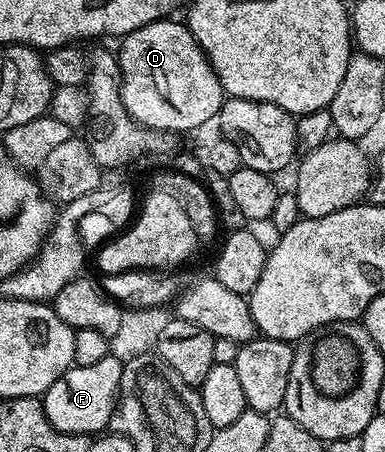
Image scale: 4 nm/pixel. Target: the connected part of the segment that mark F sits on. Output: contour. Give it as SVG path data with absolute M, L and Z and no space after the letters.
M108 354L91 366L68 368L58 380L51 382L43 397L45 413L51 426L76 436L104 433L112 425L119 403L122 367L120 359L117 361L113 354Z

